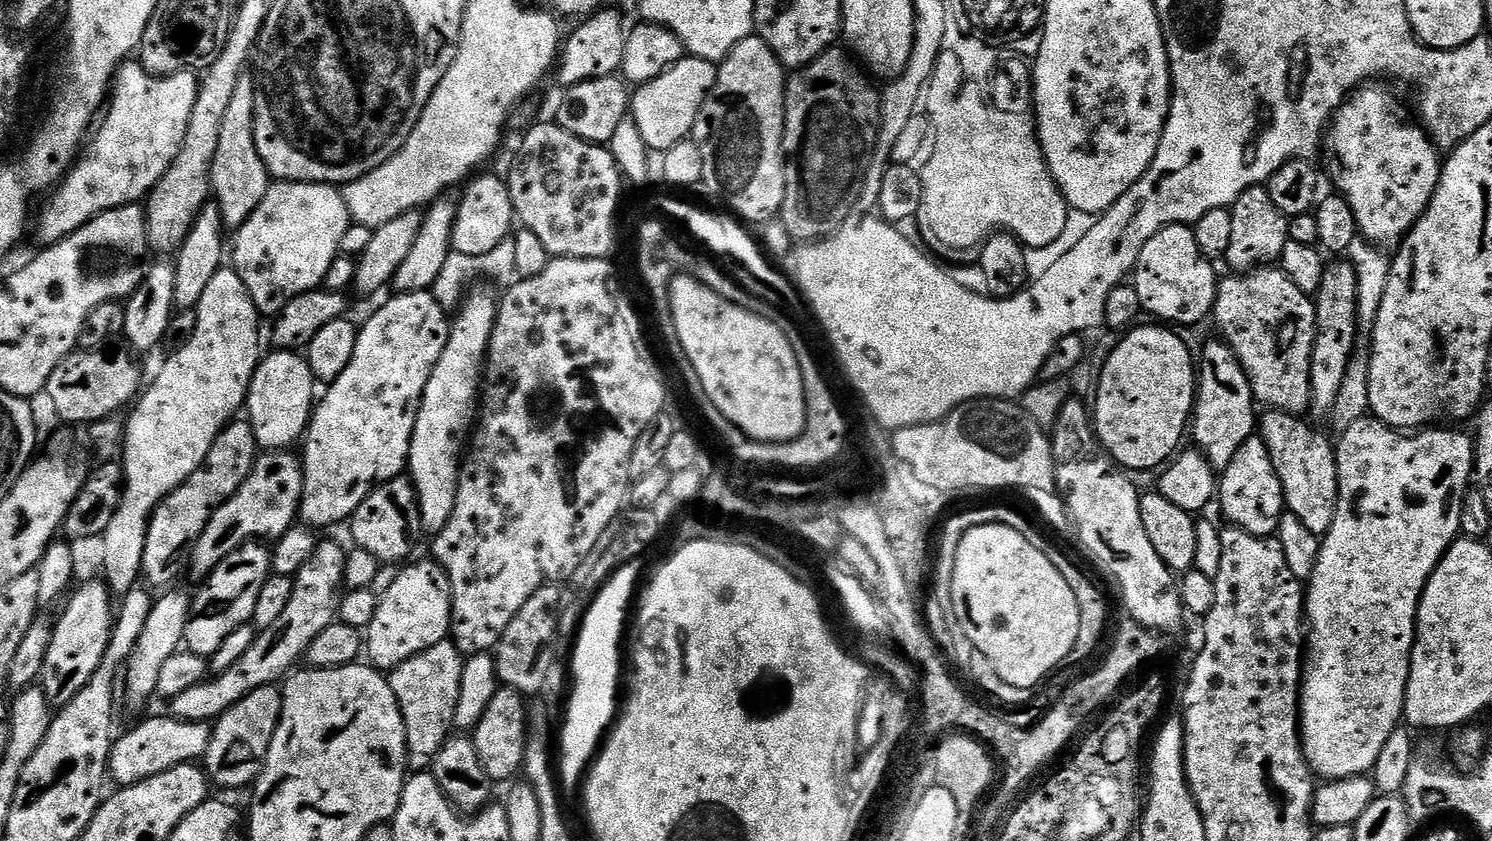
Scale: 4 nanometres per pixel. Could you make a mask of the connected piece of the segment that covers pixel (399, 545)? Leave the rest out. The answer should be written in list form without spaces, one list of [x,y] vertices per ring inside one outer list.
[[[401,474],[388,480],[385,484],[377,484],[368,497],[354,510],[350,517],[352,524],[352,544],[361,548],[366,554],[374,554],[381,565],[399,565],[405,561],[417,543],[416,532],[421,531],[420,508],[416,505],[416,492],[407,475]]]

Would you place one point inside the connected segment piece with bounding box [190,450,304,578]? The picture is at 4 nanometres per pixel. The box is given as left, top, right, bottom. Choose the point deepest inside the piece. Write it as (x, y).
(266, 507)

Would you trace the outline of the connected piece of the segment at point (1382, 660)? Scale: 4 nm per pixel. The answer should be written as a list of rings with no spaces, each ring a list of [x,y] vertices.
[[[1363,418],[1349,429],[1339,433],[1335,441],[1336,465],[1338,466],[1338,502],[1334,522],[1322,537],[1318,566],[1306,582],[1304,615],[1306,617],[1306,651],[1302,656],[1302,683],[1300,685],[1300,746],[1308,766],[1317,777],[1325,781],[1345,780],[1351,776],[1371,773],[1378,754],[1390,738],[1392,731],[1401,723],[1404,714],[1404,699],[1412,661],[1412,643],[1416,641],[1416,611],[1420,596],[1432,577],[1432,571],[1446,554],[1446,550],[1461,535],[1460,515],[1464,509],[1464,497],[1474,480],[1474,440],[1464,432],[1451,432],[1448,426],[1428,426],[1415,434],[1391,428],[1375,418]]]

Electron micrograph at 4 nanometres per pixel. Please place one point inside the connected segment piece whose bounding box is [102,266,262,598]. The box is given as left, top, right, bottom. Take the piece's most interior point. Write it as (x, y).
(198, 390)

